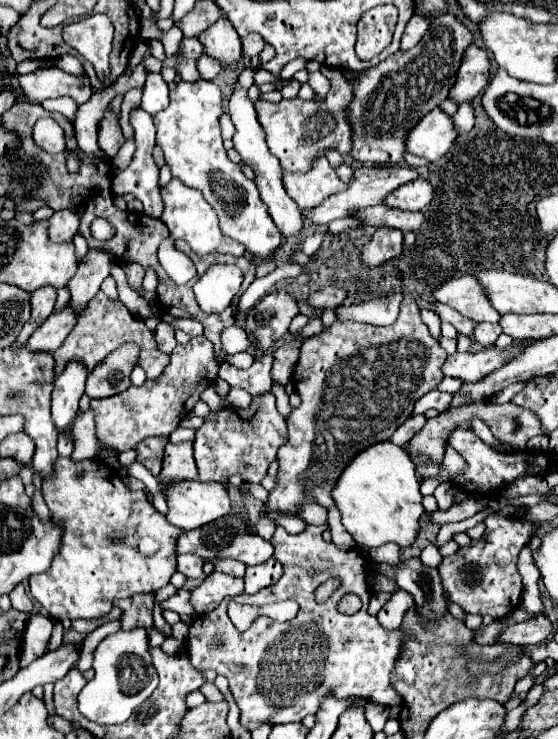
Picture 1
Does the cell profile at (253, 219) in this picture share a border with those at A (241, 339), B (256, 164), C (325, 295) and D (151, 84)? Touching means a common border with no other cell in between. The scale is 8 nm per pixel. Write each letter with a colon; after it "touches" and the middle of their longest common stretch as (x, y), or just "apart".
A: apart
B: touches (267, 210)
C: apart
D: touches (166, 107)

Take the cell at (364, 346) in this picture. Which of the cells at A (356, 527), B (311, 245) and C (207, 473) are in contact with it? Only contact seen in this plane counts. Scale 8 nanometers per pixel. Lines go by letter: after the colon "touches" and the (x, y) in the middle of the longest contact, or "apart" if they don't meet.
A: touches (347, 466)
B: apart
C: touches (285, 440)

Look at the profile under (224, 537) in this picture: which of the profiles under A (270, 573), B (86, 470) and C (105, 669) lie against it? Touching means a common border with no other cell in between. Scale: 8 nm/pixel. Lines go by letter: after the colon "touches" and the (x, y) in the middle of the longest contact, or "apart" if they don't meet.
A: touches (260, 563)
B: touches (175, 543)
C: apart

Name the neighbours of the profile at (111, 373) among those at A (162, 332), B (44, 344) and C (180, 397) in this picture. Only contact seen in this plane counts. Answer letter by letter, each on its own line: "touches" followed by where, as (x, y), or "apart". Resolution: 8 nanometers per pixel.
A: apart
B: apart
C: touches (112, 395)

